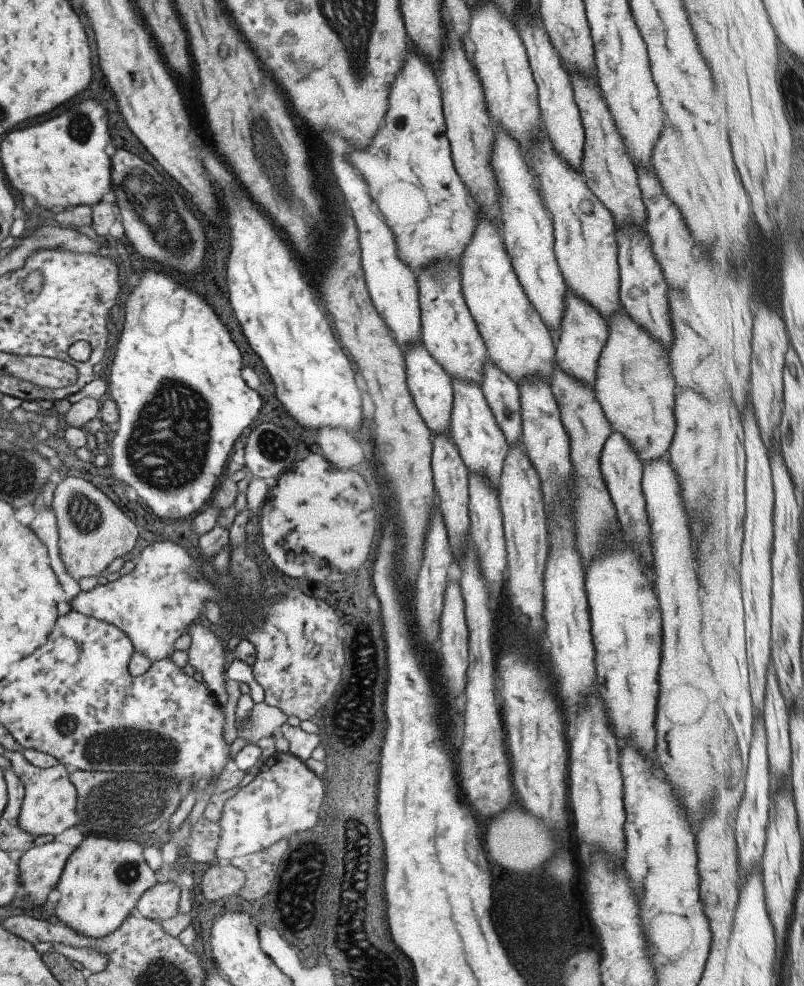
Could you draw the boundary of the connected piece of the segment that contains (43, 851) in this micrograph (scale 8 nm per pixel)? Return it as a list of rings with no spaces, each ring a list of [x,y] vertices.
[[[51,841],[31,846],[21,854],[17,860],[19,884],[33,906],[45,903],[45,897],[55,888],[71,850],[73,847],[69,845]]]

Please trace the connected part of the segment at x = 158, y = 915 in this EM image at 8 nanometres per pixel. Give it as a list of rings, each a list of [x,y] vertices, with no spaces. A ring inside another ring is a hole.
[[[160,876],[149,890],[139,896],[134,907],[143,918],[159,923],[177,915],[179,896],[179,886],[166,876]]]

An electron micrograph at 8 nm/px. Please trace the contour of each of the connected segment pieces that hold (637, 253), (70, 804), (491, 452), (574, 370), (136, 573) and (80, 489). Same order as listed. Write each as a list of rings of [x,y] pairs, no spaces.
[[[637,226],[617,228],[617,266],[619,266],[618,298],[622,309],[627,312],[631,320],[637,320],[641,328],[645,328],[647,334],[655,338],[669,354],[669,346],[673,340],[671,340],[669,320],[665,314],[665,302],[667,302],[665,300],[665,278],[653,256],[647,234],[639,230]]]
[[[5,752],[3,754],[9,760],[10,768],[16,773],[17,778],[23,784],[23,800],[21,810],[17,816],[19,828],[31,836],[57,836],[65,828],[75,826],[78,823],[76,809],[76,788],[69,782],[69,776],[65,766],[57,763],[51,768],[35,768],[29,764],[20,752]]]
[[[450,380],[452,386],[452,407],[449,415],[449,432],[447,435],[457,448],[461,462],[467,468],[467,476],[481,476],[498,490],[499,475],[503,470],[503,460],[507,456],[507,442],[497,428],[493,413],[489,410],[480,386],[463,380]]]
[[[565,291],[565,312],[561,320],[561,330],[556,342],[555,362],[565,376],[573,376],[581,384],[593,388],[595,372],[597,372],[597,358],[607,340],[606,322],[599,316],[595,308],[589,308],[585,300],[573,296],[573,292]]]
[[[153,542],[139,552],[138,561],[131,573],[119,575],[115,580],[105,584],[96,584],[89,591],[77,592],[77,596],[68,603],[69,608],[83,616],[95,618],[95,620],[120,628],[121,632],[125,633],[125,638],[129,638],[133,652],[139,652],[151,663],[158,660],[169,660],[175,651],[173,642],[186,632],[187,626],[201,614],[205,604],[221,602],[223,598],[226,598],[225,593],[217,590],[217,586],[209,584],[207,578],[199,572],[198,561],[193,556],[189,556],[189,552],[185,548],[181,548],[173,542]]]
[[[81,478],[57,480],[50,506],[56,518],[59,556],[73,580],[100,576],[106,566],[125,556],[137,542],[133,521],[99,489]]]

